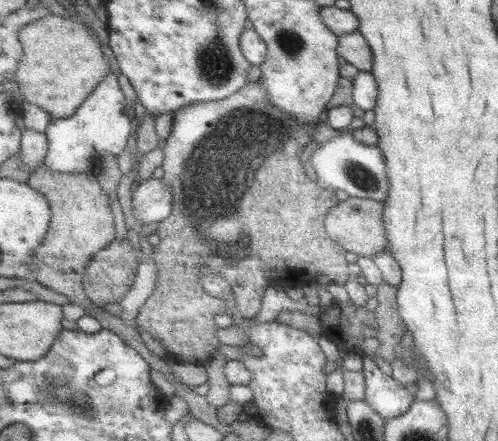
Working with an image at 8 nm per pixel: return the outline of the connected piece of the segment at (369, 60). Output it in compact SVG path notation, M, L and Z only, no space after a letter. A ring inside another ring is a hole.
M359 31L340 37L340 56L359 72L373 72L376 64L372 46Z

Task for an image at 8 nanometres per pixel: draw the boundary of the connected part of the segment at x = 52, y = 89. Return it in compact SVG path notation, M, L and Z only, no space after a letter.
M45 15L34 23L25 25L20 32L24 44L25 56L18 70L17 82L27 101L47 109L53 117L70 117L92 95L97 86L111 74L111 66L103 52L103 46L94 34L89 32L89 26L77 22L73 17Z

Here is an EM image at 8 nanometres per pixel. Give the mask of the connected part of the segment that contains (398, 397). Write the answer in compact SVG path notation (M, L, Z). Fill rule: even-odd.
M371 354L363 358L363 371L366 376L365 400L383 418L401 416L412 407L414 394L393 375L385 374Z

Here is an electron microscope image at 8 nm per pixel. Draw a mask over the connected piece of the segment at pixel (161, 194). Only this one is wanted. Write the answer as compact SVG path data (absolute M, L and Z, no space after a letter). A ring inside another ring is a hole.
M152 176L134 186L132 198L134 218L142 224L163 224L173 213L173 188L165 180Z

